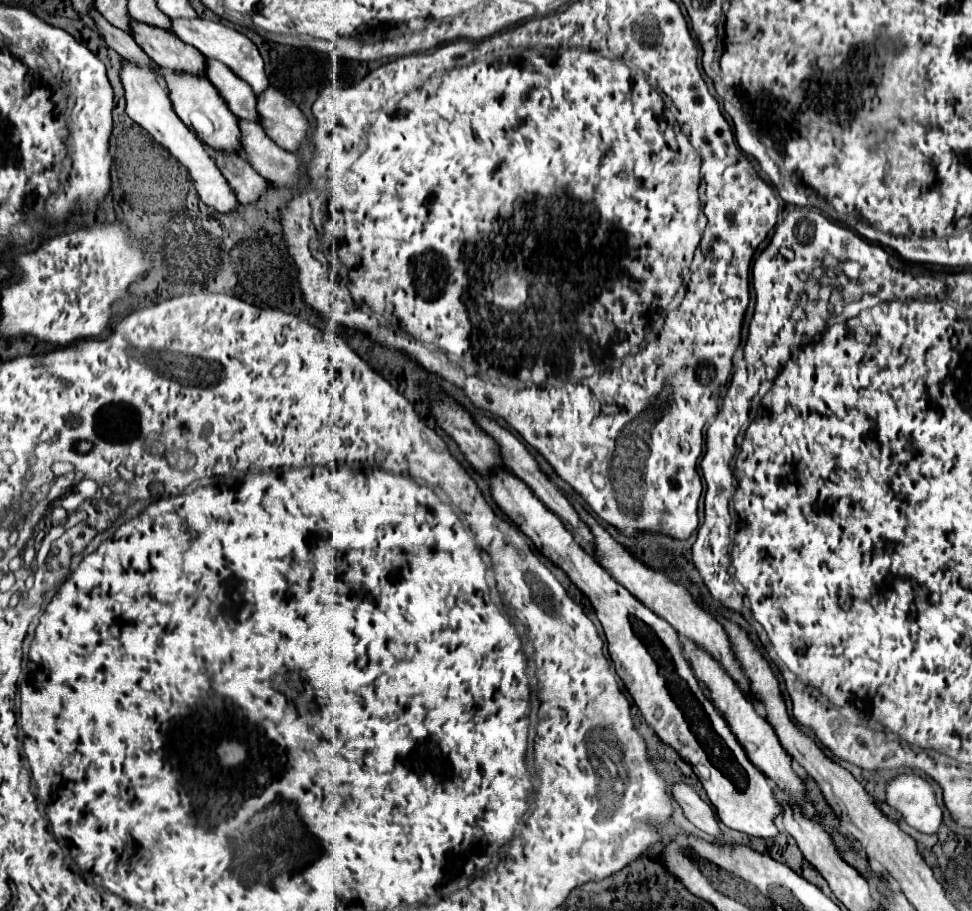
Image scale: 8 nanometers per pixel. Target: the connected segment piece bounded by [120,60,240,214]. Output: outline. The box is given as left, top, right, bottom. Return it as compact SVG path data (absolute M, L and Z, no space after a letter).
M126 60L122 62L122 84L126 90L126 114L140 124L160 146L164 146L166 150L170 150L170 154L188 170L190 180L194 182L194 188L198 192L198 198L208 206L214 208L216 212L222 214L230 214L234 212L240 202L236 198L236 192L232 190L232 186L228 184L228 180L222 176L220 168L216 166L214 158L208 154L206 146L198 140L198 136L184 124L178 120L178 116L172 112L172 104L168 100L168 90L162 88L152 70L142 70L140 66L128 64Z

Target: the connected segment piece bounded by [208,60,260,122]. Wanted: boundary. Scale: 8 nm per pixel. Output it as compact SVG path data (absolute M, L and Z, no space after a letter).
M208 60L208 80L226 100L232 114L236 114L240 120L260 122L252 88L248 88L248 84L244 84L244 80L240 80L228 66L220 64L218 60Z

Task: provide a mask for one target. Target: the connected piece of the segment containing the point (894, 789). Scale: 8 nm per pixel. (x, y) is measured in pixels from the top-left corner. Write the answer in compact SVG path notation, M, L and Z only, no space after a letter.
M916 772L890 778L886 782L886 802L902 814L908 826L924 834L934 834L942 822L942 808L936 802L932 784Z

